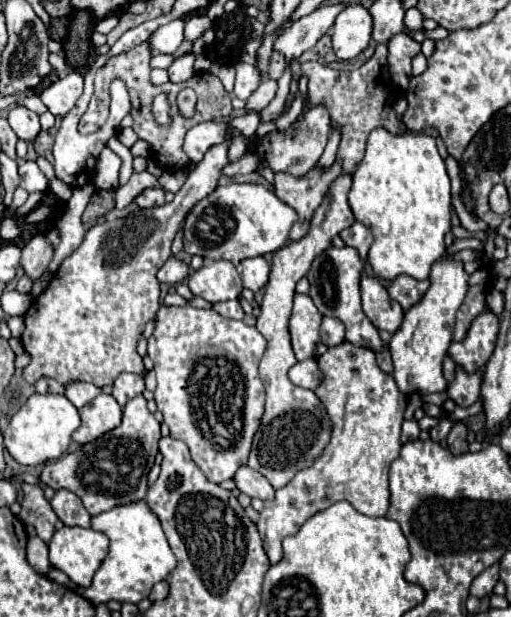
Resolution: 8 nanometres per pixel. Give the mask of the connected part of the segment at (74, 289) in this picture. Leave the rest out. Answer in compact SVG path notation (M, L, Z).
M229 141L215 145L205 153L203 161L197 163L197 167L189 173L185 185L175 193L171 203L151 209L137 209L127 217L93 225L85 233L83 243L63 259L49 287L33 301L25 313L25 331L21 335L21 343L25 353L31 355L29 365L23 369L23 379L27 383L35 385L41 377L51 377L61 385L87 381L95 383L97 387L105 387L113 385L119 373L143 373L143 359L137 353L137 341L161 305L159 281L155 275L171 257L171 243L191 207L217 187L221 169L227 163L227 145Z

